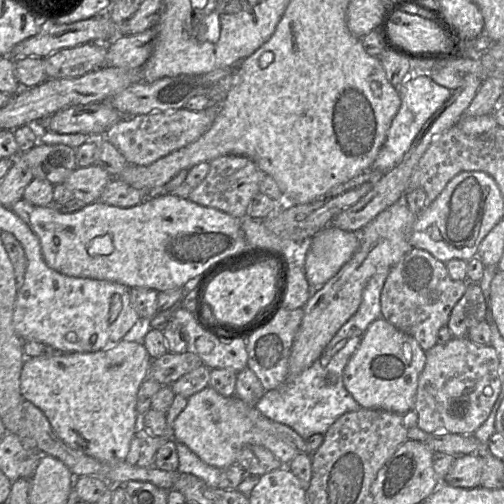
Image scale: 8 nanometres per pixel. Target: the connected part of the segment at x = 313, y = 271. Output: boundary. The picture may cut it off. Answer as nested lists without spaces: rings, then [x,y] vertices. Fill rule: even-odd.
[[[328,225],[312,236],[310,241],[304,270],[313,290],[320,289],[352,258],[359,247],[359,233]]]

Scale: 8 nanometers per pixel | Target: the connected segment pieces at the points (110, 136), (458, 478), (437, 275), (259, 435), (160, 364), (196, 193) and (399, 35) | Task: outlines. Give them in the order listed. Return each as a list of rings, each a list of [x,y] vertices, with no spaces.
[[[211,103],[200,111],[182,107],[124,117],[108,128],[104,137],[122,153],[129,164],[146,166],[201,137],[211,127],[219,110],[219,103]]]
[[[477,454],[455,457],[443,483],[452,487],[472,489],[480,486],[483,458]]]
[[[412,247],[390,268],[380,294],[381,317],[411,335],[426,352],[437,344],[439,329],[447,325],[450,313],[463,296],[469,280],[452,280],[445,263],[428,251]]]
[[[208,386],[190,396],[185,409],[173,423],[173,439],[183,443],[206,464],[224,469],[237,463],[239,451],[247,445],[263,446],[282,463],[288,464],[299,453],[292,445],[259,429],[249,418],[252,406],[237,396],[222,396]]]
[[[167,352],[152,360],[147,378],[153,378],[161,385],[172,385],[180,377],[203,365],[202,360],[193,353]]]
[[[223,155],[213,159],[209,171],[203,181],[194,189],[190,189],[184,182],[174,193],[180,197],[206,207],[216,208],[238,219],[246,216],[246,209],[251,199],[259,193],[262,172],[254,161],[241,155]]]
[[[404,10],[390,11],[383,24],[388,44],[397,48],[420,51],[448,51],[451,41],[433,21]]]

